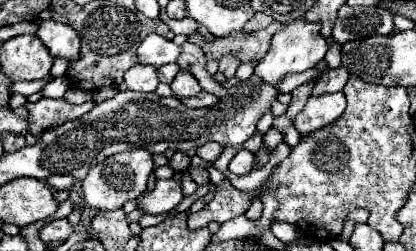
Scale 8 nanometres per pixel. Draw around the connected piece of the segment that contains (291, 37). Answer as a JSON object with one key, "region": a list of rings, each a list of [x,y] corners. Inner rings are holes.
{"region":[[[304,19],[296,21],[296,23],[288,23],[284,29],[280,29],[272,41],[270,41],[270,49],[268,53],[258,61],[254,73],[268,85],[272,87],[280,87],[282,79],[288,73],[302,73],[310,67],[314,67],[318,61],[324,59],[328,51],[328,41],[320,35],[320,23],[306,23]]]}

